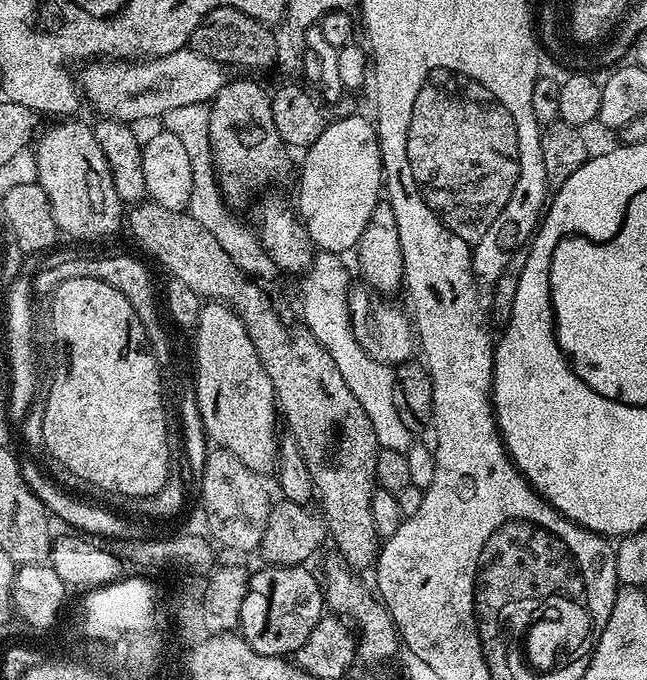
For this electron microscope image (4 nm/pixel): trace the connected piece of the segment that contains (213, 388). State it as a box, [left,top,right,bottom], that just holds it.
[194,302,278,473]

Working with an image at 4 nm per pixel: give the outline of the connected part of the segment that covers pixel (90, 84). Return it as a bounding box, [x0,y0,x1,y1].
[78,46,229,122]

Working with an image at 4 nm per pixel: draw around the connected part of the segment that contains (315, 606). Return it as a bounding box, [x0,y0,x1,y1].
[239,564,326,657]

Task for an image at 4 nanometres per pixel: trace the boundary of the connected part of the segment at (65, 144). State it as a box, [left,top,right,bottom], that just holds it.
[34,118,126,240]

